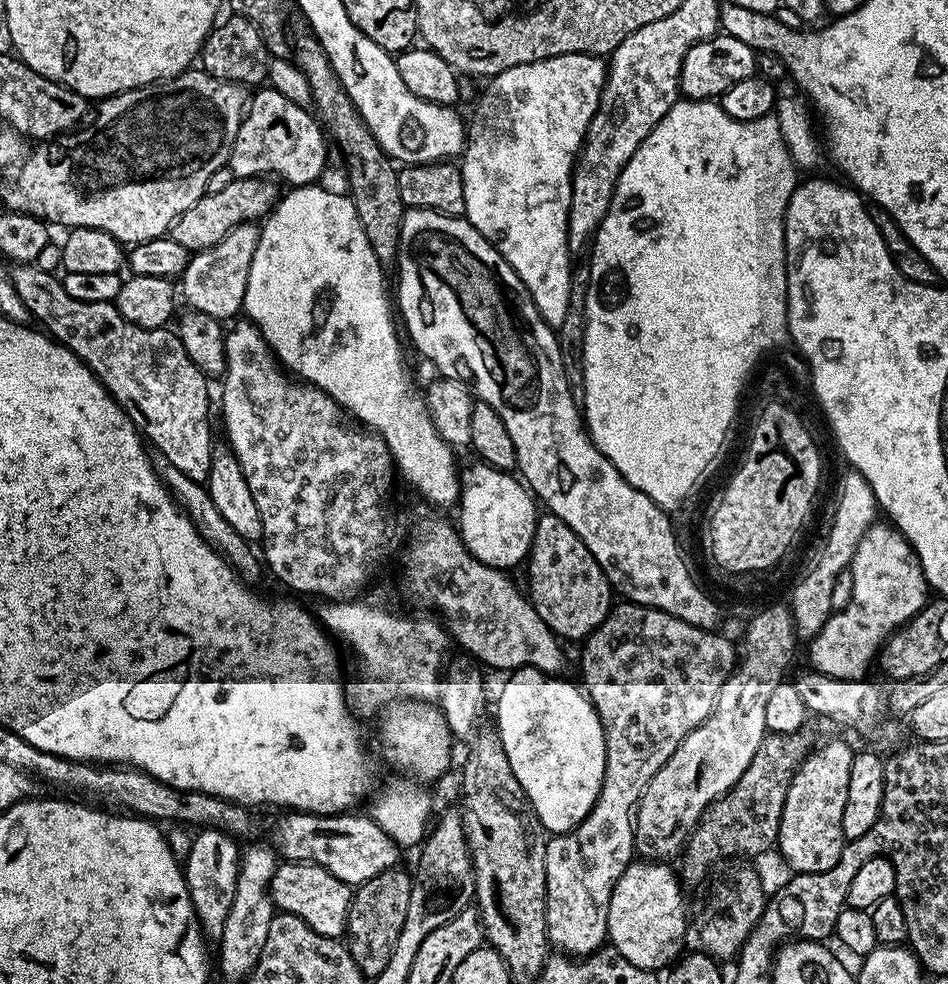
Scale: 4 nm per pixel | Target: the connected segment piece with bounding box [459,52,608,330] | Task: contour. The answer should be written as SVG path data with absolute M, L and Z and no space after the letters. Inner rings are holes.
M579 52L578 54L562 54L554 58L514 66L510 70L491 77L487 81L488 89L480 96L480 105L476 108L476 121L470 124L462 159L459 161L460 173L462 174L462 194L466 194L464 216L500 251L502 258L506 262L510 262L510 266L516 271L518 278L524 284L524 291L535 302L540 317L544 319L544 323L550 325L554 330L559 330L562 326L562 318L566 318L574 275L573 257L568 251L568 211L570 210L570 198L572 197L572 170L579 157L580 150L584 146L584 135L588 133L590 122L600 105L600 94L604 91L604 79L607 76L608 69L601 57L590 56L587 52Z

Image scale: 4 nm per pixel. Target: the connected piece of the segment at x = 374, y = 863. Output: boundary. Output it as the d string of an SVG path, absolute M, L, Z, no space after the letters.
M289 811L284 821L273 826L271 847L285 861L322 866L343 884L365 884L370 878L397 867L396 859L402 852L369 815L352 815L356 814L314 816L311 812Z

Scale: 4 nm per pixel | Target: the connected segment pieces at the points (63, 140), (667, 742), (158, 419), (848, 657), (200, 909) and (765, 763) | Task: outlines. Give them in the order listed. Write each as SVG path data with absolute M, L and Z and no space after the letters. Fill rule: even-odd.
M189 70L173 80L166 80L159 84L147 84L145 88L131 88L129 92L119 92L117 96L109 96L99 101L100 109L96 112L96 128L81 127L71 134L65 134L47 146L40 146L37 152L29 151L26 159L19 165L20 173L16 176L16 185L5 194L4 200L9 209L26 212L39 216L53 225L65 224L65 229L93 228L105 231L124 246L135 246L146 240L157 240L171 229L172 224L194 202L198 202L208 192L210 174L225 167L233 159L236 146L236 135L240 132L240 123L244 120L246 111L245 89L231 81L219 80L209 76L204 70Z
M620 602L609 611L608 617L583 641L584 649L580 652L580 672L584 675L582 687L588 694L589 700L596 708L596 713L600 719L600 724L604 728L606 738L606 770L604 771L604 782L600 787L599 797L596 799L595 806L590 814L579 827L565 834L553 835L547 844L546 854L546 890L547 890L547 932L548 940L551 945L561 953L574 958L583 958L599 951L607 941L607 920L610 898L613 894L617 880L622 873L629 867L635 857L635 844L633 842L633 830L635 828L635 810L639 807L641 796L650 786L650 778L662 770L662 766L678 750L678 746L699 724L708 719L708 715L716 708L718 694L722 686L729 680L732 673L736 671L738 663L738 648L731 644L724 636L719 636L719 631L705 630L690 626L690 622L682 622L682 618L674 618L657 608L644 608L641 604L631 602Z
M35 263L16 264L10 272L14 290L18 294L18 298L22 298L22 302L28 307L29 313L31 313L35 319L37 316L37 318L45 324L43 327L47 329L59 343L63 344L65 348L70 349L78 359L84 361L84 365L98 377L100 383L104 385L104 389L111 394L114 400L119 402L121 408L124 409L124 413L135 422L137 428L139 428L141 433L146 437L147 443L151 445L153 449L156 447L157 450L168 459L167 463L171 465L171 467L176 468L182 474L186 474L186 478L190 478L199 484L204 484L211 472L211 456L214 449L214 442L212 442L212 424L208 421L208 385L210 385L210 380L203 372L200 372L198 366L191 360L190 355L183 348L183 343L177 333L172 330L168 332L169 329L167 327L139 328L138 326L134 326L126 318L120 316L120 311L116 308L115 303L112 302L78 302L78 298L70 298L70 294L66 294L63 283L61 283L57 277L55 280L50 273L43 272L42 269L36 267L40 266L37 266Z
M877 522L866 530L850 571L857 578L868 576L868 600L852 596L845 608L833 611L807 648L815 671L843 680L862 680L869 675L868 667L873 667L884 641L929 603L930 589L916 551L899 528L888 522Z
M205 828L197 833L188 848L188 864L186 860L183 865L184 880L188 884L196 919L200 921L201 933L209 941L219 942L226 926L226 916L234 906L234 890L238 886L242 852L239 847L236 849L237 841L233 837L219 832L217 828Z
M803 731L791 732L789 736L765 735L758 746L758 754L754 754L754 762L746 766L746 774L742 774L728 793L719 796L705 810L704 817L696 823L688 843L684 845L679 861L678 872L685 885L700 884L704 879L705 883L717 866L737 858L748 858L744 856L760 856L771 844L773 847L779 841L788 787L796 776L796 769L804 763L813 747L811 738L804 735Z

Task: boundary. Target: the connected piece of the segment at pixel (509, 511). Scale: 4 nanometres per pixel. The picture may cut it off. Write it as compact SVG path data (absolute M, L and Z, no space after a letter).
M481 460L475 463L461 473L458 531L476 560L491 568L509 570L518 563L521 565L531 553L538 506L531 491L513 473L491 467Z

